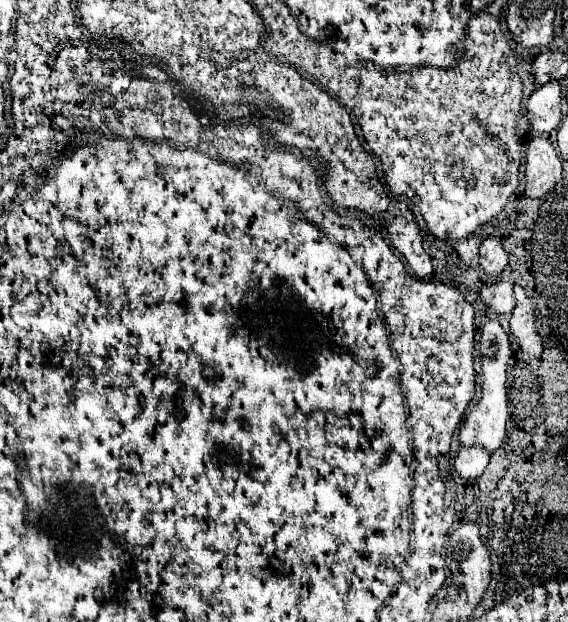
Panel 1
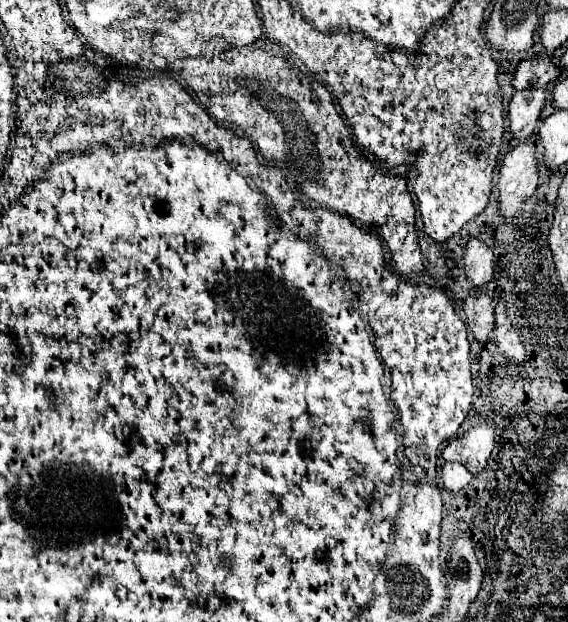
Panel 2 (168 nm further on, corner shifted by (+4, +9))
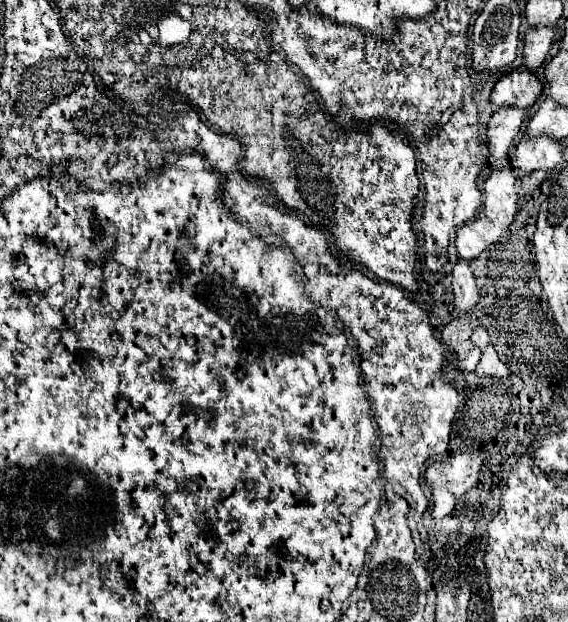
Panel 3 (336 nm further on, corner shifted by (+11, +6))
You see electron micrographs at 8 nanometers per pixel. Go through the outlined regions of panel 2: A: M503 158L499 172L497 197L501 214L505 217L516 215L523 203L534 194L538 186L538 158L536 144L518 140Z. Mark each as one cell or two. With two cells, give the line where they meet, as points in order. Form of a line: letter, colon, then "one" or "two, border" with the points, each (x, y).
A: one

